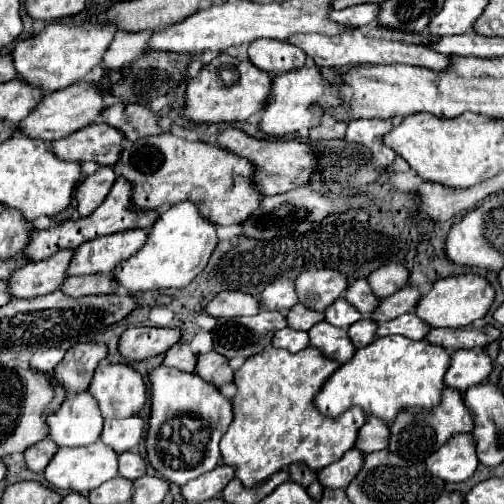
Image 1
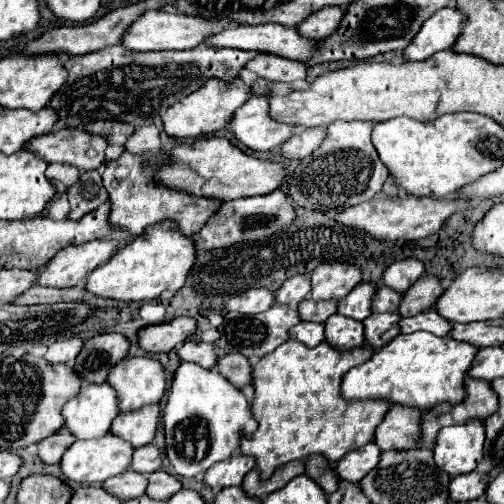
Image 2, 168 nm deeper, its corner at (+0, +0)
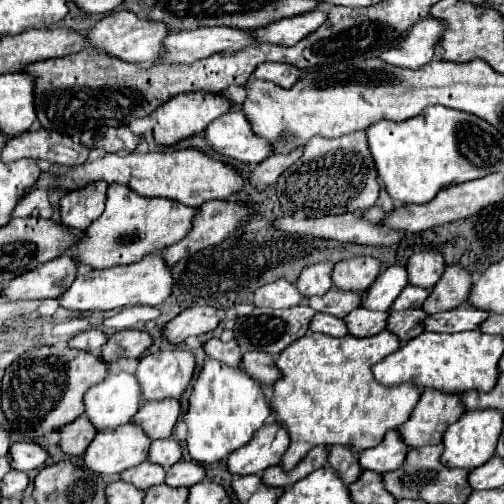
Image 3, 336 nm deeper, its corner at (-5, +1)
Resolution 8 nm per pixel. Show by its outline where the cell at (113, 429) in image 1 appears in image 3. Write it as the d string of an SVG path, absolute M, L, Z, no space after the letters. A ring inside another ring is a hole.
M178 399L164 401L144 401L140 411L132 417L132 423L142 427L150 439L166 439L172 433L172 427L180 415Z

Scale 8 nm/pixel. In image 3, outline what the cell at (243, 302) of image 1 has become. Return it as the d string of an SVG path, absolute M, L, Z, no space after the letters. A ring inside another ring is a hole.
M278 279L274 283L268 283L260 289L256 289L254 299L252 299L252 303L256 307L272 307L272 309L294 307L300 301L302 301L302 295L298 293L298 289L284 279Z

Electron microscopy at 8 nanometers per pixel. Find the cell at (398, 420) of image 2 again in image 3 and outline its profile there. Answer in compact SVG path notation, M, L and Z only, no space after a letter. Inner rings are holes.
M424 389L410 419L396 431L410 449L428 443L438 445L442 443L442 435L448 425L460 419L462 413L464 407L460 405L458 395L444 395L440 391Z

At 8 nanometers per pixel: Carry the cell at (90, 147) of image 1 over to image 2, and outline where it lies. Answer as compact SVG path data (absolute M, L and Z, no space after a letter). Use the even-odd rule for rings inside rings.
M63 128L31 138L25 150L37 154L45 162L65 162L79 170L95 170L103 164L107 140L83 132L83 128Z

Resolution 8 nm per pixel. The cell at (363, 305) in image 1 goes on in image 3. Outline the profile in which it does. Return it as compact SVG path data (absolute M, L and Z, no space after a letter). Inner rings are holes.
M408 285L396 297L396 303L392 303L392 309L396 309L396 311L402 311L402 309L418 309L428 295L430 295L428 289L420 289L420 287Z

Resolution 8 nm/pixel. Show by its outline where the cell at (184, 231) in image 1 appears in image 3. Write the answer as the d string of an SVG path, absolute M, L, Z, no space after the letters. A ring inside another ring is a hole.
M156 253L130 265L92 269L86 275L80 273L70 289L60 297L60 305L70 311L108 311L132 305L160 305L172 293L172 285L172 267L164 261L162 253Z

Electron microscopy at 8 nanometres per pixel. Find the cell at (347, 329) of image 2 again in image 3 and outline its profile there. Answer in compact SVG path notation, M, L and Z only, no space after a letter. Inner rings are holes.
M356 309L350 311L350 315L344 317L344 323L348 327L348 333L354 337L372 337L386 329L386 317L388 313L380 311L368 311L368 309Z

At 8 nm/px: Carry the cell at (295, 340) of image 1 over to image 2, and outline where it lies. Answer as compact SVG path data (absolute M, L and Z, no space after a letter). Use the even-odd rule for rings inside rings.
M299 322L295 328L291 328L291 338L297 338L313 348L315 344L325 342L325 326L317 322Z

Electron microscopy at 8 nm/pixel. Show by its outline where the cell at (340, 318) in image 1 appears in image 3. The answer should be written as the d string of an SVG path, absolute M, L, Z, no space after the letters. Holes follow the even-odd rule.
M392 265L384 273L376 277L372 287L362 293L360 307L370 311L390 311L392 301L400 295L400 291L406 287L406 269L402 265Z

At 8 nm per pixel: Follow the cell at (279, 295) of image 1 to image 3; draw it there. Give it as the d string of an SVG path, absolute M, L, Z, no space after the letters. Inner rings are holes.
M328 261L306 267L306 269L300 273L298 281L296 281L298 291L300 291L304 297L324 295L324 293L332 287L332 281L330 281L332 267L334 267L334 263L328 263Z

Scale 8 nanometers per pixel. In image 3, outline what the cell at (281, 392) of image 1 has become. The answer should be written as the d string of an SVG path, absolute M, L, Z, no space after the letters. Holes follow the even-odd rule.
M308 331L304 339L296 339L292 347L286 347L276 357L282 377L274 385L270 409L276 423L284 425L290 435L290 445L282 457L284 471L290 471L318 445L344 445L360 453L378 445L386 431L396 429L410 417L412 407L420 397L416 385L404 383L398 387L380 387L370 373L374 363L382 361L398 347L400 341L390 331L366 339L352 335L336 339Z

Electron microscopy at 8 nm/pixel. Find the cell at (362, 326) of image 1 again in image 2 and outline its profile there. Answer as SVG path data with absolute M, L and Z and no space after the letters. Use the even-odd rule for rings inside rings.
M371 314L365 326L365 342L371 344L375 350L389 344L395 336L399 336L399 314Z

